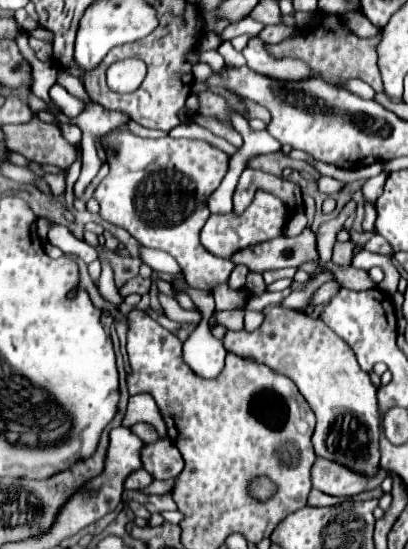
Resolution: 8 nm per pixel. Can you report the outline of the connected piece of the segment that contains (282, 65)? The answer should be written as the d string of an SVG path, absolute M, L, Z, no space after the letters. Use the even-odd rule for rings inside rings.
M259 38L249 40L247 48L243 50L243 56L251 70L279 82L301 82L307 78L321 78L321 74L315 74L315 70L311 70L301 58L275 58L267 50L267 44Z

